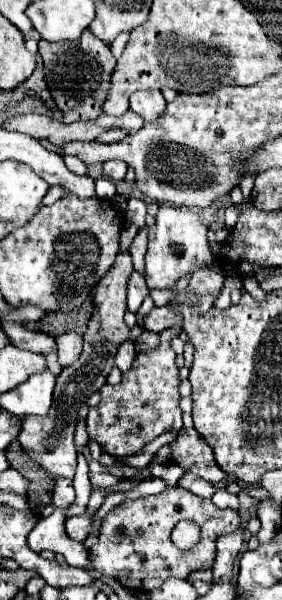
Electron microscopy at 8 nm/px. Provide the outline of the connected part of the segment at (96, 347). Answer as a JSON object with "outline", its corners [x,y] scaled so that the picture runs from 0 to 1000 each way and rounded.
{"outline":[[[418,422],[411,438],[340,478],[340,488],[333,488],[340,512],[312,538],[312,548],[298,555],[298,585],[277,595],[277,602],[262,602],[262,608],[227,612],[220,622],[206,625],[177,688],[163,695],[78,698],[78,718],[64,725],[78,748],[191,795],[241,795],[241,798],[262,795],[270,788],[262,715],[270,715],[277,685],[298,675],[298,668],[312,668],[312,662],[376,638],[383,622],[404,612],[404,592],[418,578],[440,568],[461,568],[461,545],[440,538],[440,522],[447,522],[447,472],[468,452],[475,448],[468,448],[461,422]]]}

